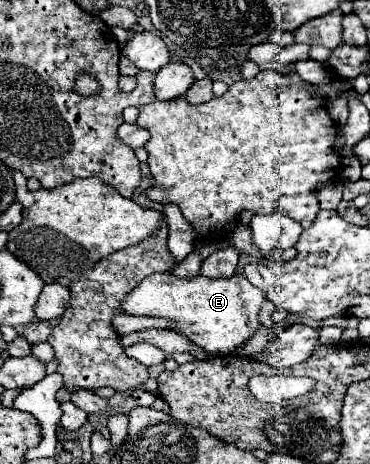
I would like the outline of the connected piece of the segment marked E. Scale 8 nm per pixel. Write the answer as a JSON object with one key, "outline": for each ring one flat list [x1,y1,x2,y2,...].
{"outline":[[155,273,143,279,121,303,125,315,161,317,173,323,173,331,187,337,211,355,227,355,231,349,243,345,261,325,259,309,265,293,253,287,245,275,231,279,207,279,203,275,179,279,171,273]]}

